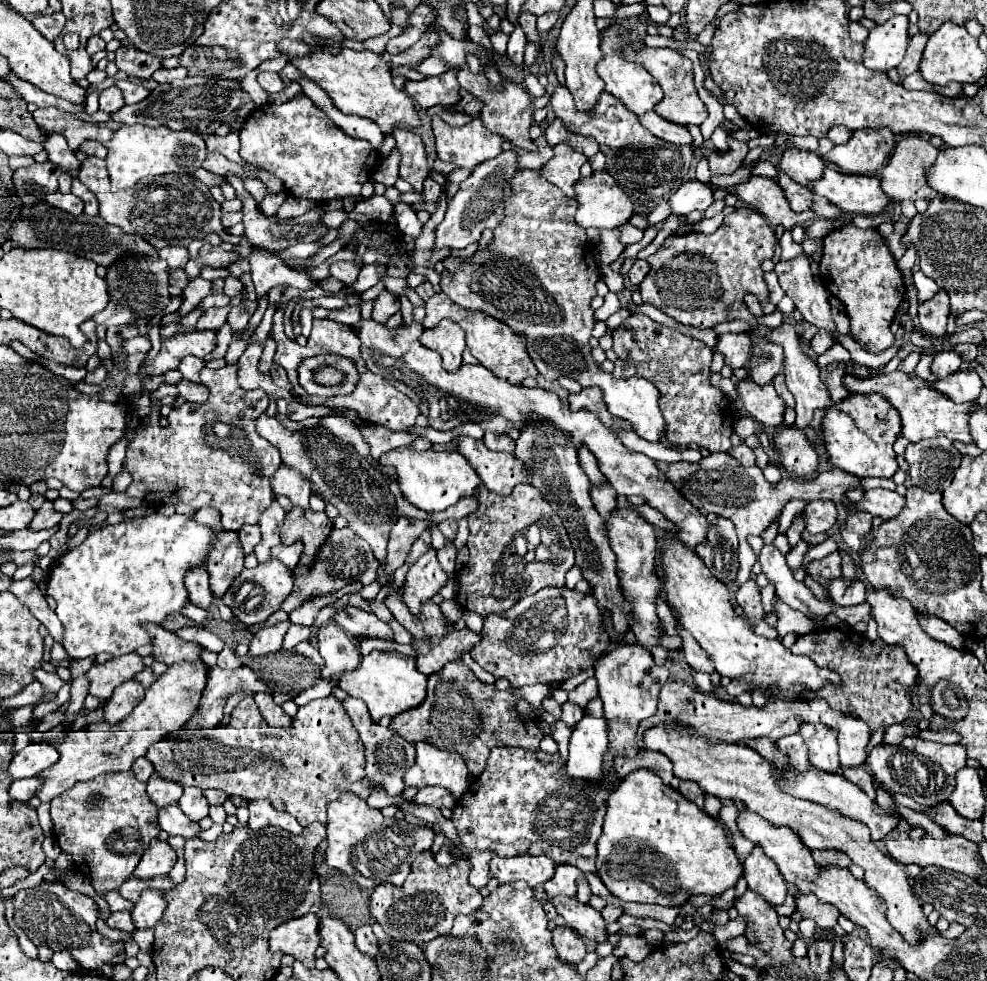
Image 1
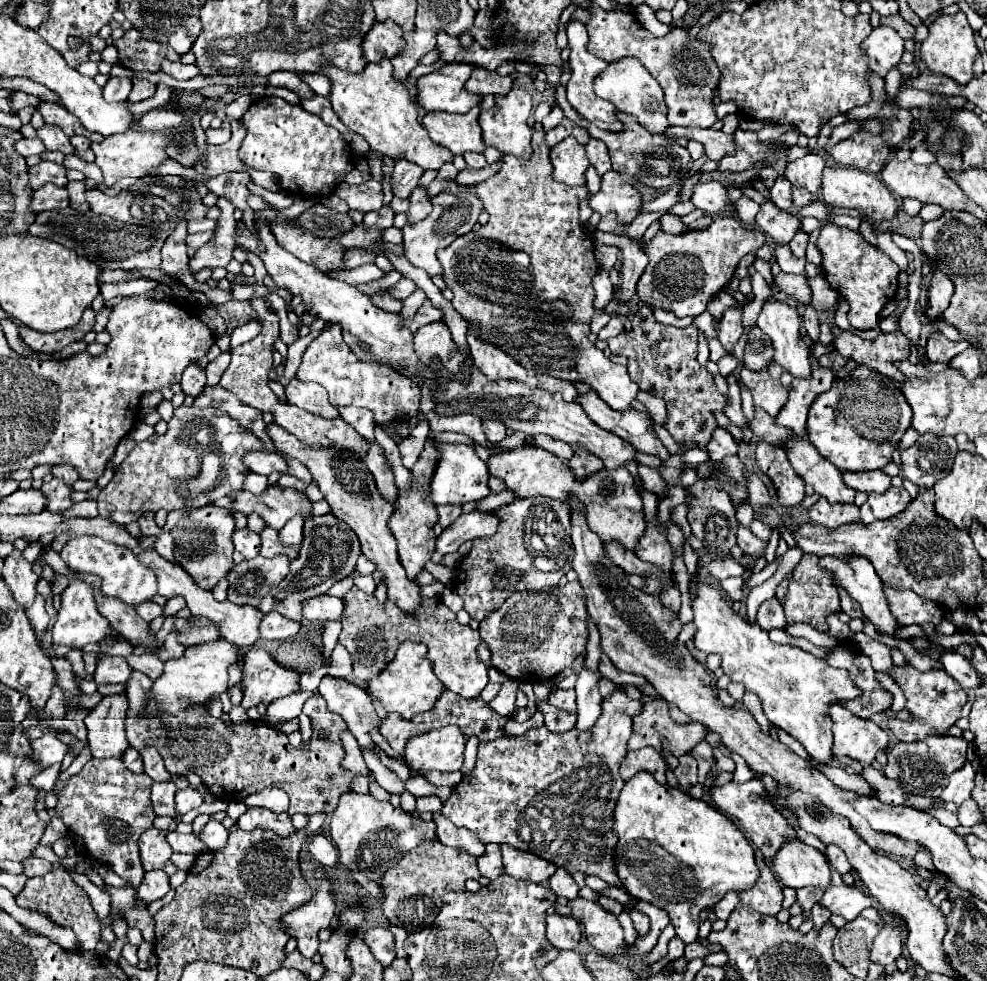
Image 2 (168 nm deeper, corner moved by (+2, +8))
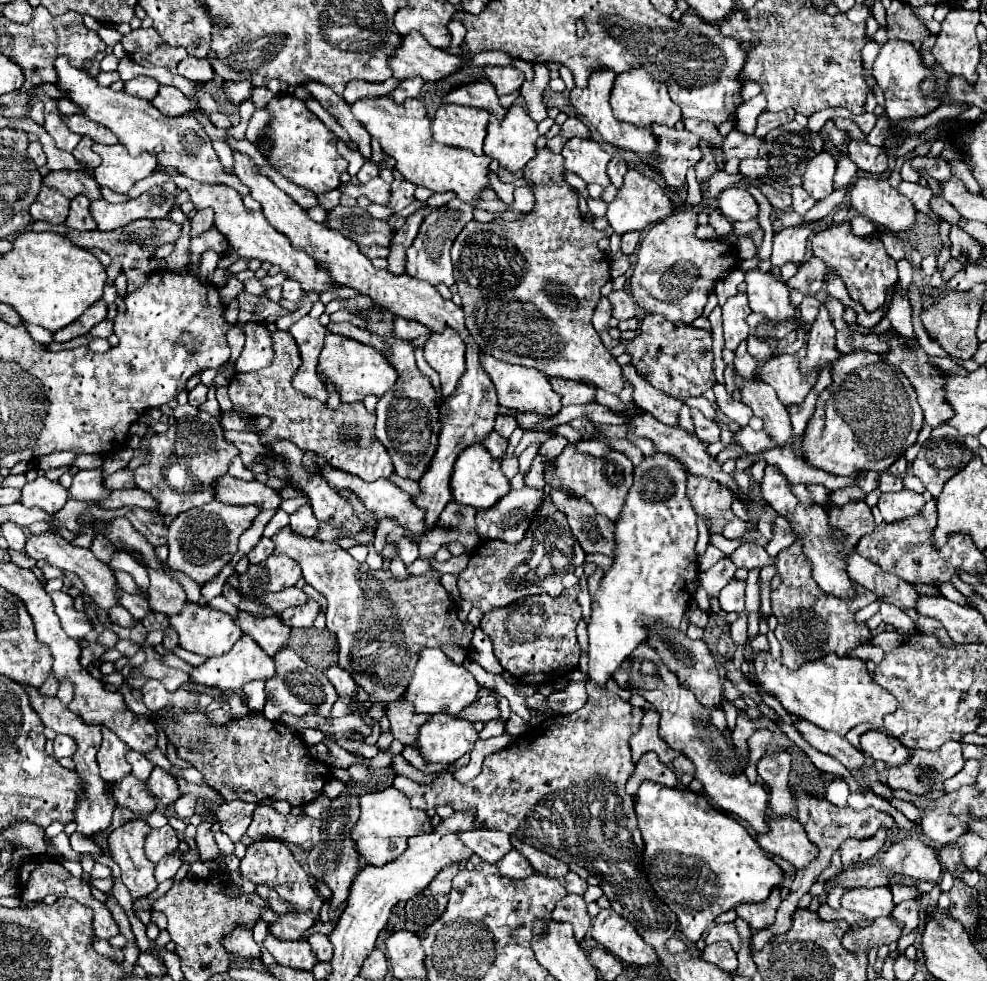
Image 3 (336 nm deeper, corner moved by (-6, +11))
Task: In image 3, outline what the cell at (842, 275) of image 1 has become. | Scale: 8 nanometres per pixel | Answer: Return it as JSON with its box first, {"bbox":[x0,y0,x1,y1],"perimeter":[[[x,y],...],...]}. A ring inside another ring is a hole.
{"bbox":[811,222,897,312],"perimeter":[[[843,222],[817,232],[811,244],[813,244],[815,256],[825,260],[827,268],[831,268],[841,276],[841,280],[849,290],[849,296],[855,302],[859,302],[867,312],[875,312],[885,304],[887,288],[897,284],[897,262],[885,252],[883,242],[863,240],[851,232],[849,222]]]}

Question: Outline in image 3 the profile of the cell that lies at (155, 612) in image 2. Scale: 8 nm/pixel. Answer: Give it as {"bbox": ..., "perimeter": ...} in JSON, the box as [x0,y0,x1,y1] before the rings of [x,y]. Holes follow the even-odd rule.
{"bbox":[121,594,151,620],"perimeter":[[[121,594],[121,606],[125,606],[135,620],[141,620],[141,618],[145,618],[151,612],[149,604],[147,604],[147,598],[143,598],[143,596]]]}

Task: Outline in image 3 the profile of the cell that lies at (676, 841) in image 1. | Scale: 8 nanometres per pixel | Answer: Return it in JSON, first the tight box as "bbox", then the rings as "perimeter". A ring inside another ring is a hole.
{"bbox":[635,782,783,942],"perimeter":[[[643,782],[635,794],[635,814],[645,842],[643,870],[659,900],[675,912],[681,934],[689,942],[697,942],[703,930],[721,912],[733,910],[739,902],[763,902],[769,892],[781,884],[783,870],[765,854],[747,828],[725,812],[713,808],[709,800],[697,792],[687,788],[667,788],[657,782]]]}

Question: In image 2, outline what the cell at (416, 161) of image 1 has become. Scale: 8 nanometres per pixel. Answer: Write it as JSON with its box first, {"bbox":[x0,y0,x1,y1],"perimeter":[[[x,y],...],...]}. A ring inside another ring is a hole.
{"bbox":[391,161,423,199],"perimeter":[[[395,161],[395,171],[391,175],[393,195],[399,199],[407,199],[411,191],[417,187],[421,175],[423,169],[417,169],[417,165],[409,165],[409,161]]]}

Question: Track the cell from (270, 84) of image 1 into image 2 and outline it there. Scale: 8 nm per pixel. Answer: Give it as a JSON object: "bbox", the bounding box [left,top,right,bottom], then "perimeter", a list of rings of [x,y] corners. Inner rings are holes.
{"bbox":[267,73,315,99],"perimeter":[[[273,73],[273,77],[267,77],[267,83],[273,87],[287,87],[289,91],[295,91],[301,99],[315,97],[313,89],[297,73]]]}

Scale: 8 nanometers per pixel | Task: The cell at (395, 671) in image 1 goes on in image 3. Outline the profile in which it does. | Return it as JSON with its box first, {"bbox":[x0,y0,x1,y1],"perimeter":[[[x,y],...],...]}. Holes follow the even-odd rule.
{"bbox":[401,648,479,716],"perimeter":[[[425,648],[419,650],[419,660],[413,670],[413,678],[403,694],[401,700],[407,700],[413,704],[415,714],[439,714],[441,710],[457,716],[465,706],[477,700],[479,684],[475,682],[473,674],[465,666],[457,666],[437,648]]]}

